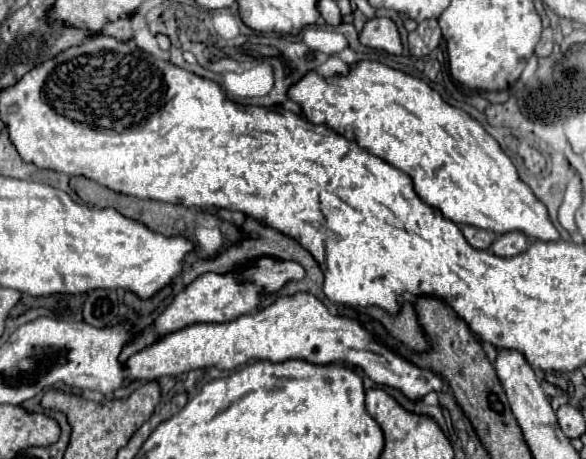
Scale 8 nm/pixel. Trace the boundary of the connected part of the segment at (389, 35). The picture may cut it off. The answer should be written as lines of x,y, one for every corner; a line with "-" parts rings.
391,18
367,20
361,34
359,34
359,42
363,46
385,50
389,54
401,54
401,50
403,50
399,30

